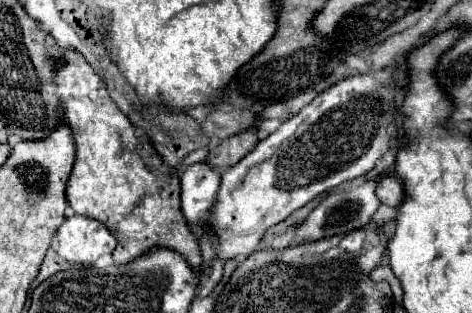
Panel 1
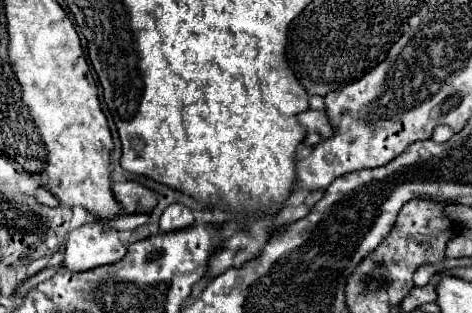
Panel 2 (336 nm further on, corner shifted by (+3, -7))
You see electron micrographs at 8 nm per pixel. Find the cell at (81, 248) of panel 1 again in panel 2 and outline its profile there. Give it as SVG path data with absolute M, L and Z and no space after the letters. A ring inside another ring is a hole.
M91 222L69 232L63 266L73 272L83 272L119 262L125 254L127 248L119 240L119 232L115 228L105 228L99 222Z

